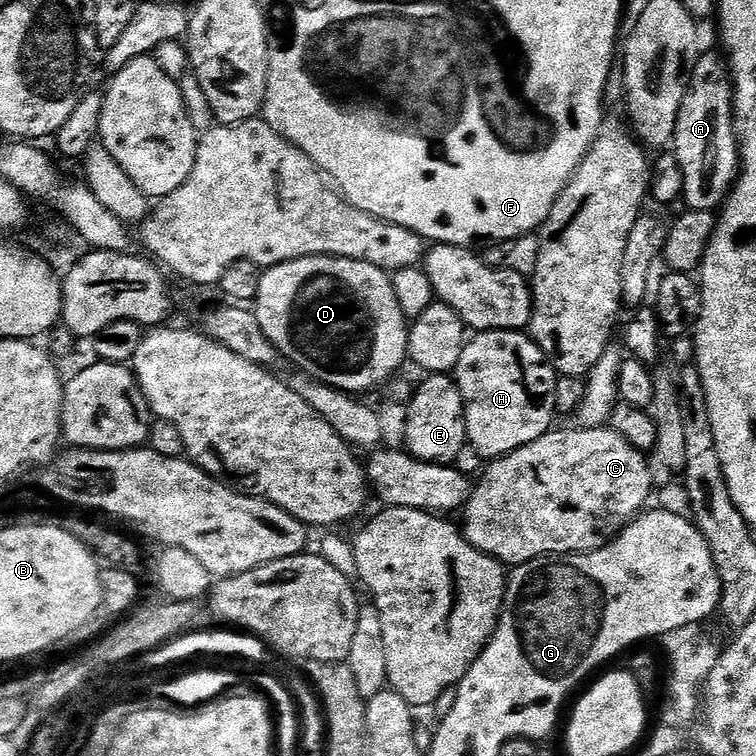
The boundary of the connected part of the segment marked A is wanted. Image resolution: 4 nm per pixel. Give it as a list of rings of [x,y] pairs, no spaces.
[[[701,55],[677,118],[674,153],[685,176],[682,200],[694,212],[719,209],[742,168],[742,149],[734,127],[734,80],[725,57],[721,56]]]

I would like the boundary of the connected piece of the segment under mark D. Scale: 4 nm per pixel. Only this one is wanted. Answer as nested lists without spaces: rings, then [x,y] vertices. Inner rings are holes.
[[[307,256],[276,264],[264,272],[254,311],[266,338],[270,338],[281,357],[289,356],[300,367],[297,369],[343,392],[364,394],[360,392],[372,392],[384,383],[385,387],[410,356],[410,321],[399,305],[392,277],[378,266],[370,266],[370,262],[337,256]]]

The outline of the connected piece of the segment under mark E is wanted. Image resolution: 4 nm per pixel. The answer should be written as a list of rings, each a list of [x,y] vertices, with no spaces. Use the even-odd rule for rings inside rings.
[[[432,374],[421,388],[417,387],[407,401],[408,421],[404,424],[407,451],[428,464],[451,465],[468,444],[468,422],[464,398],[455,379],[448,374]]]

